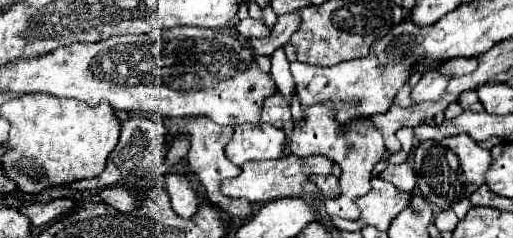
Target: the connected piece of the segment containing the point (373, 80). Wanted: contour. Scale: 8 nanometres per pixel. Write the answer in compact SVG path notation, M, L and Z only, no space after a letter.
M373 54L359 60L341 62L331 68L291 62L291 74L295 78L295 90L297 90L301 108L309 108L313 104L323 102L325 106L335 110L337 124L349 124L351 120L357 120L357 118L387 112L397 90L405 84L413 68L415 66L411 64L387 64L385 68L381 68L377 64L377 56Z

